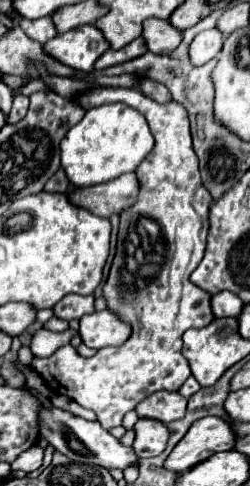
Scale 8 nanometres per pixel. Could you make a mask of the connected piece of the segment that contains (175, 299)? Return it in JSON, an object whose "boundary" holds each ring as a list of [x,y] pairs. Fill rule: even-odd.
{"boundary":[[[120,87],[92,89],[92,93],[84,93],[76,101],[82,101],[86,109],[106,103],[126,103],[146,117],[156,139],[156,145],[148,157],[150,161],[142,161],[142,165],[136,169],[142,193],[138,201],[120,215],[116,257],[104,285],[108,309],[114,309],[122,319],[132,323],[130,339],[120,347],[104,347],[90,359],[78,355],[78,351],[70,349],[70,345],[60,347],[46,359],[32,359],[32,369],[42,375],[46,385],[60,385],[56,389],[58,393],[72,397],[86,409],[92,409],[98,415],[102,427],[112,429],[122,423],[122,417],[134,409],[138,401],[154,391],[178,391],[186,377],[190,377],[190,365],[182,355],[182,335],[186,329],[206,327],[206,323],[212,323],[214,319],[214,313],[210,309],[212,295],[188,281],[190,273],[204,257],[206,237],[210,229],[208,211],[212,205],[212,195],[206,191],[200,179],[198,157],[192,149],[188,113],[182,109],[182,105],[176,101],[160,105],[148,99],[142,91]],[[140,219],[154,219],[158,223],[158,233],[164,239],[164,255],[158,263],[158,275],[150,283],[144,287],[128,289],[122,283],[126,237],[132,231],[130,227],[134,223],[142,223]]]}

